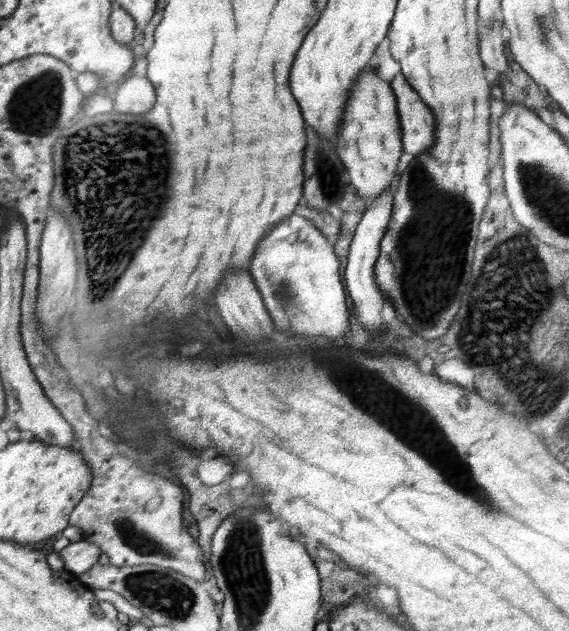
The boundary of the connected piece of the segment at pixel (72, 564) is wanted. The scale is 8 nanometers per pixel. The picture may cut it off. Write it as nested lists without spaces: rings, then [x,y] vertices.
[[[88,538],[72,542],[59,552],[65,563],[64,569],[75,575],[81,575],[98,563],[101,555],[99,546]]]

